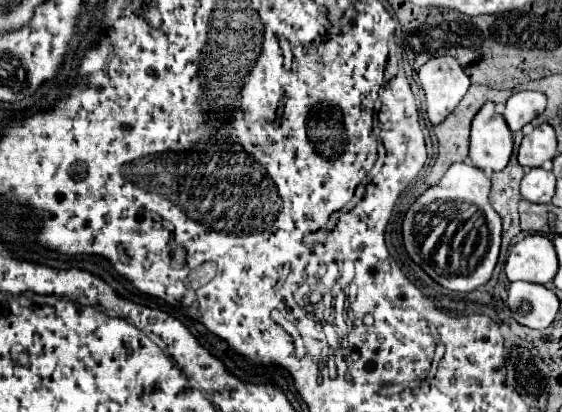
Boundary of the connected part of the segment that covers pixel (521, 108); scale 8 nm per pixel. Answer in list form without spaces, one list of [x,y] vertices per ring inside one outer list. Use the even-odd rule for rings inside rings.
[[[514,92],[514,94],[508,98],[508,102],[506,102],[504,120],[506,120],[506,124],[508,124],[508,128],[510,128],[512,132],[518,132],[518,130],[522,130],[524,124],[528,124],[528,122],[532,122],[536,116],[540,116],[540,114],[544,112],[544,108],[546,108],[546,96],[544,96],[542,92]]]

